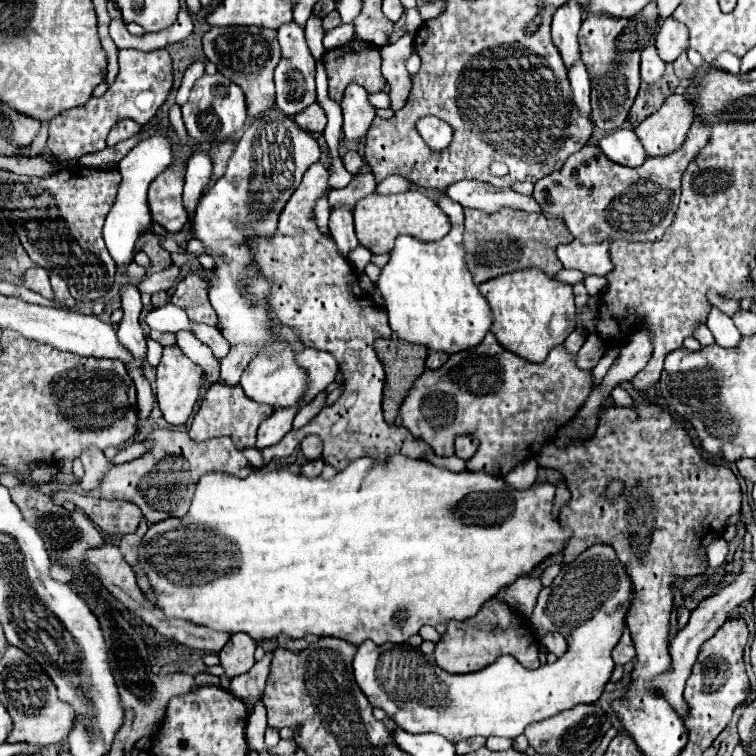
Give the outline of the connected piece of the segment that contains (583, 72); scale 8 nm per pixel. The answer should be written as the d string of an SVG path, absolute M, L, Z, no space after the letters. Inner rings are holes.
M578 60L568 70L568 78L574 92L574 104L580 108L582 114L590 114L590 74L582 60Z

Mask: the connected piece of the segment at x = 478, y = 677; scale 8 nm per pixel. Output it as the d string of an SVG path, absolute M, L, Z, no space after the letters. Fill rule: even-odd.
M596 544L582 552L574 562L564 564L560 574L554 578L552 586L544 588L538 596L538 604L534 608L532 620L540 622L554 622L558 630L564 634L568 642L568 650L560 656L554 664L540 666L536 670L528 670L520 666L512 656L500 656L494 664L472 672L472 674L448 674L436 666L436 662L424 656L418 648L414 650L408 644L392 644L386 642L376 646L374 642L366 640L358 646L354 656L354 678L362 692L368 696L372 706L380 706L386 714L406 732L422 734L422 732L436 732L442 734L450 742L460 742L472 736L504 736L516 738L524 732L524 728L532 722L546 720L558 712L570 710L576 704L594 704L604 686L610 680L614 670L612 662L612 648L618 644L622 630L626 628L626 614L632 604L632 580L626 568L620 564L616 552L608 544Z

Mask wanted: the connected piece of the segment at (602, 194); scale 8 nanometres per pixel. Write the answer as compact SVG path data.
M696 112L696 118L688 130L688 136L684 144L660 158L648 158L644 166L640 168L626 168L620 164L614 164L604 156L604 152L598 146L584 146L580 152L572 154L564 168L560 172L552 172L546 178L542 178L534 188L534 200L540 204L544 216L556 216L562 218L572 232L572 236L580 242L612 242L618 238L644 242L644 240L660 240L660 236L666 232L666 228L672 224L678 202L680 202L680 178L692 158L708 144L710 138L710 124L700 118L700 112Z

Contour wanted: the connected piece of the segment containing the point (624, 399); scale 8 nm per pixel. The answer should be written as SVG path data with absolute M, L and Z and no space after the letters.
M616 386L612 392L610 392L612 400L616 406L632 406L632 396L622 388L622 386Z

